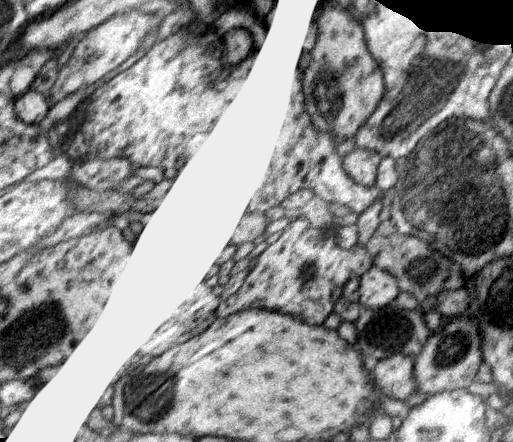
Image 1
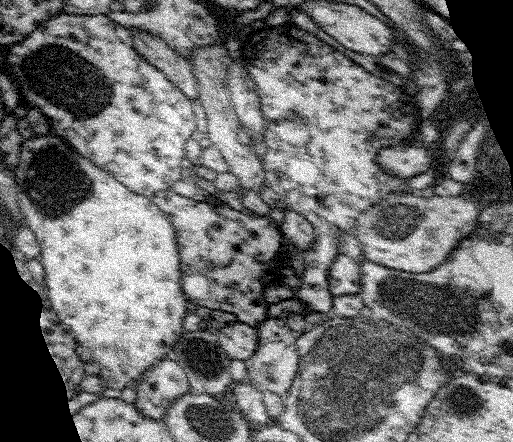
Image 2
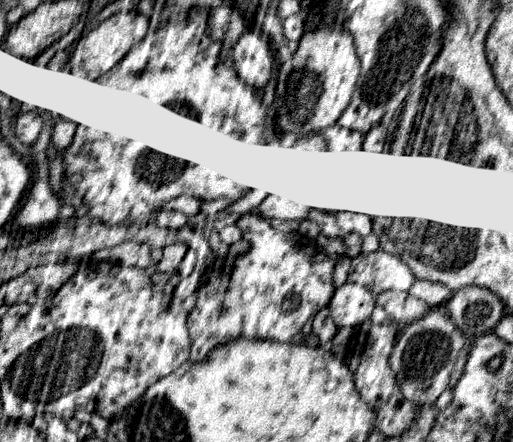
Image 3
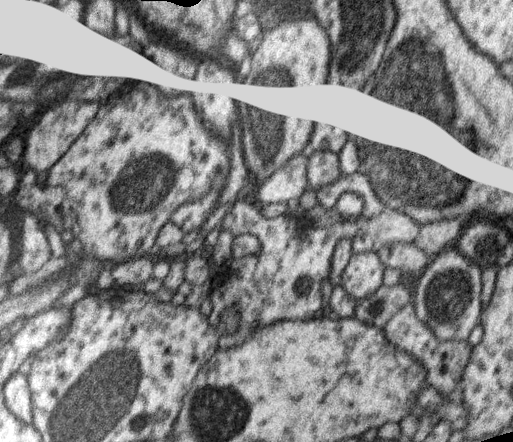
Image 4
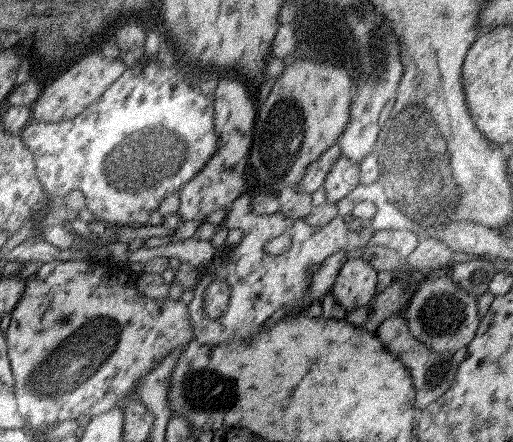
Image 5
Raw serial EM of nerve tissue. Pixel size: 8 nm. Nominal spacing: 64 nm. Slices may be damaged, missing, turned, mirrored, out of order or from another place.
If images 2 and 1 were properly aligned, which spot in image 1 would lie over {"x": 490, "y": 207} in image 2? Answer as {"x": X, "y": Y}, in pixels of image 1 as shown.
{"x": 342, "y": 6}

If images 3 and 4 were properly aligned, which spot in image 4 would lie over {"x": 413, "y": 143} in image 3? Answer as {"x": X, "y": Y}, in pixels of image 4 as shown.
{"x": 385, "y": 153}

